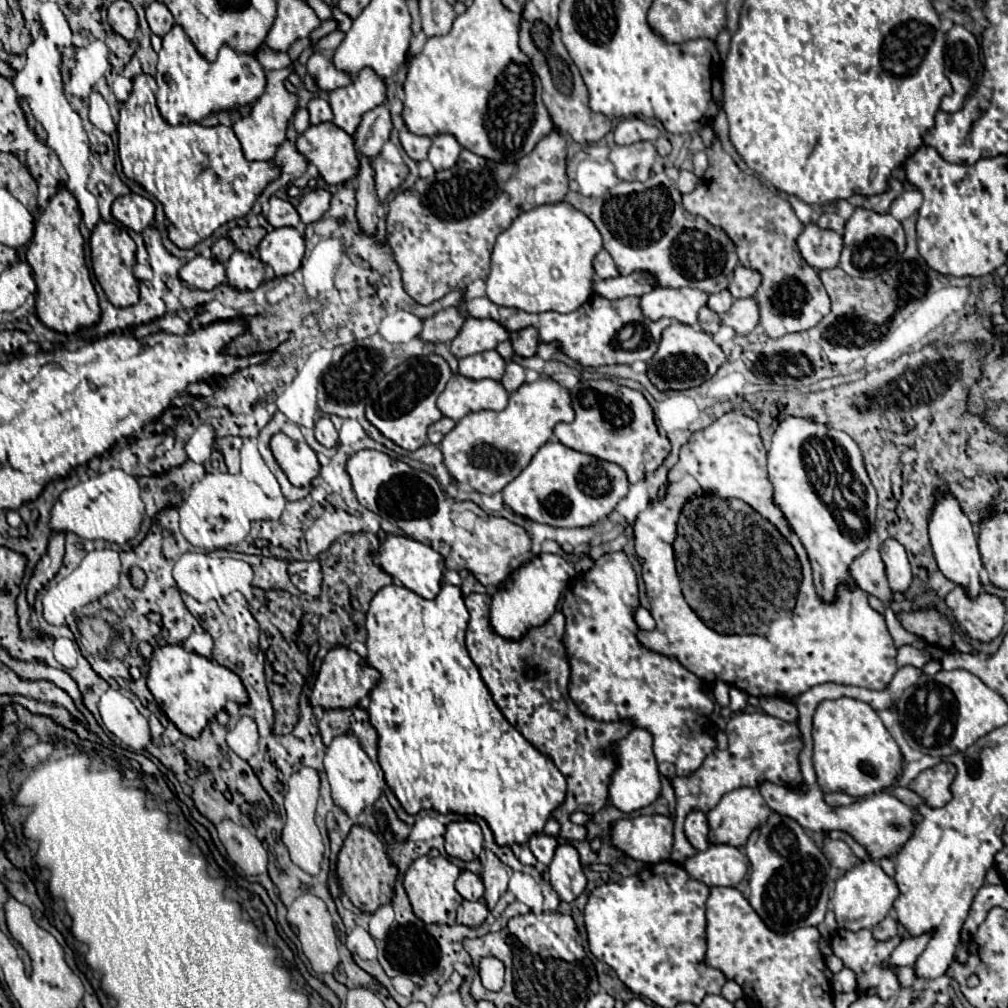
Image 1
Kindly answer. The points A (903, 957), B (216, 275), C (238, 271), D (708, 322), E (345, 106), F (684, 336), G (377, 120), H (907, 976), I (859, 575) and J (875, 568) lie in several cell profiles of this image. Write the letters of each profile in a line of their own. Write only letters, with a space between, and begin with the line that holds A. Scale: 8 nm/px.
A
B
C
D
E
F
G
H
I J

